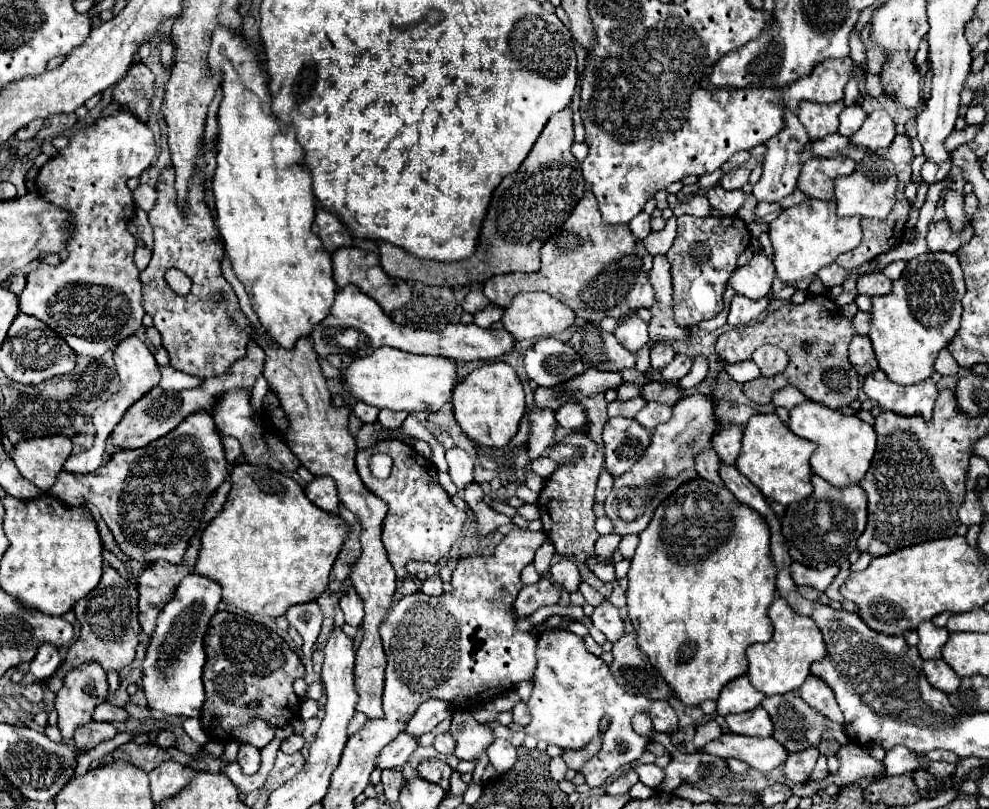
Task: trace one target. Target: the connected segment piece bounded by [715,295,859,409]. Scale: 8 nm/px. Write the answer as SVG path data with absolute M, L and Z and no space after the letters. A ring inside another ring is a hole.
M809 295L805 303L785 303L777 311L769 313L765 321L757 325L743 325L735 327L727 333L721 333L717 339L717 353L721 359L727 363L737 363L743 359L749 359L753 351L761 345L777 345L781 347L787 357L789 365L785 367L785 373L779 373L775 377L759 377L755 381L747 381L743 385L745 395L759 403L765 405L771 401L771 395L777 389L783 389L787 385L797 387L807 399L823 403L831 409L841 409L851 405L857 399L859 393L859 375L855 371L853 379L853 367L847 359L847 347L855 335L853 321L847 319L841 313L841 307L825 297L825 295ZM803 343L809 343L809 351L803 349Z

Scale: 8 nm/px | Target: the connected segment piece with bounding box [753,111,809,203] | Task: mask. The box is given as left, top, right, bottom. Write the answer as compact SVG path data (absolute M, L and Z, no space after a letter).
M785 111L785 125L781 129L781 133L777 133L775 137L771 137L765 147L765 155L763 155L763 177L761 181L753 187L753 195L757 197L757 201L779 201L785 195L793 193L797 189L797 179L799 179L799 171L801 171L801 153L805 149L805 145L809 143L809 137L805 133L805 127L799 123L799 119Z

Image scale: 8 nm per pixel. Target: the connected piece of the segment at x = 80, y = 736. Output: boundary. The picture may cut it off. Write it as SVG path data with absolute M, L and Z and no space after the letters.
M87 723L87 725L81 725L77 727L75 735L73 735L73 741L77 745L79 751L89 751L89 749L95 749L99 743L115 737L117 729L113 723Z

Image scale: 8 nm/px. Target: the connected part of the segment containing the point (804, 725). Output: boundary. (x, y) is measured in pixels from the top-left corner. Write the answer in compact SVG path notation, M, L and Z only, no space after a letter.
M785 693L785 695L771 695L771 697L765 697L761 707L767 709L767 713L771 715L773 719L773 725L775 725L775 731L773 731L773 737L789 751L789 753L797 753L797 751L803 751L807 747L817 747L821 743L821 735L823 730L830 729L834 735L834 738L839 741L841 746L850 743L848 735L845 733L843 725L832 722L827 719L823 713L817 713L817 709L813 709L811 705L807 705L799 695L795 693Z

